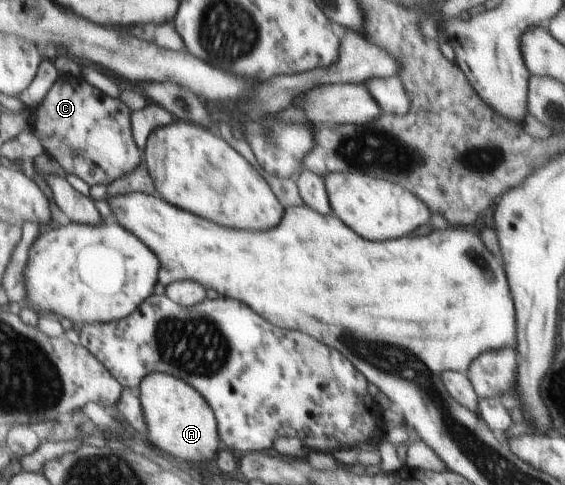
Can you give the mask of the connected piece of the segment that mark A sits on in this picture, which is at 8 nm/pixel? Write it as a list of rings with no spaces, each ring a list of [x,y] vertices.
[[[154,372],[142,379],[138,388],[139,404],[147,429],[147,444],[184,461],[208,461],[218,447],[216,413],[190,384],[173,375]]]

